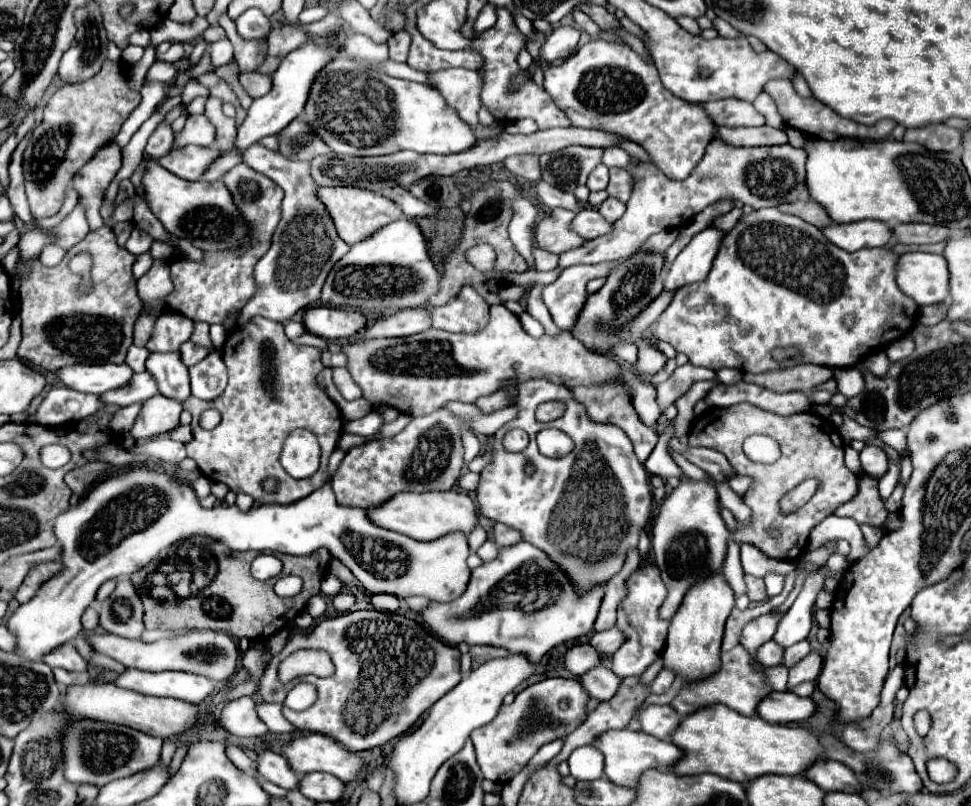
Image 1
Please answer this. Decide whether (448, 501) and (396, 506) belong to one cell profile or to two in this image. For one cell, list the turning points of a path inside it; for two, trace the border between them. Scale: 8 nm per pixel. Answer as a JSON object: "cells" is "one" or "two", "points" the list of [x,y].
{"cells":"one","points":[[415,508]]}

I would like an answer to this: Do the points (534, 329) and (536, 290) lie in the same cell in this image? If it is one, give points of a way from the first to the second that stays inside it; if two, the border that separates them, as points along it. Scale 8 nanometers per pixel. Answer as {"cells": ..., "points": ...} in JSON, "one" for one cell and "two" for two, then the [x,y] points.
{"cells":"two","points":[[525,310],[534,320],[542,324],[545,333]]}

